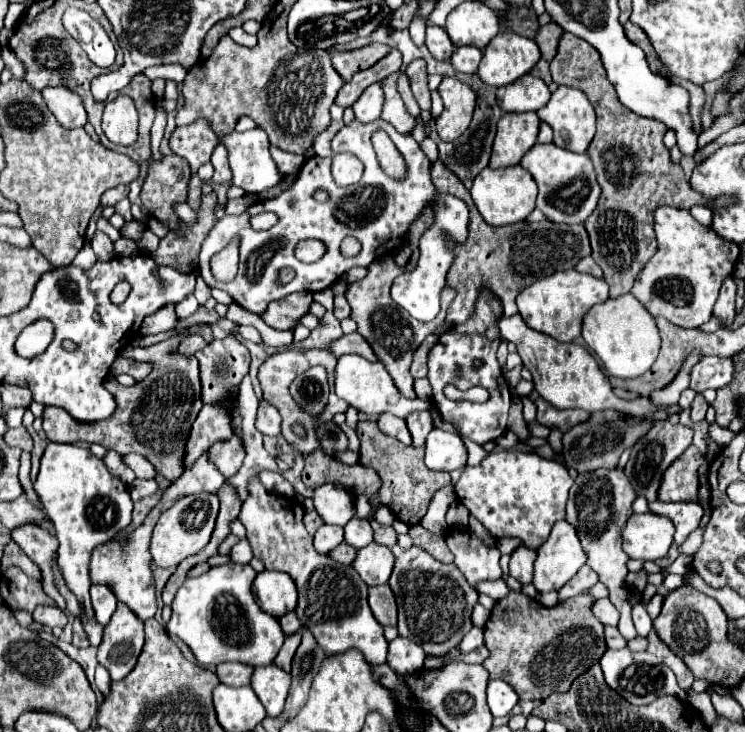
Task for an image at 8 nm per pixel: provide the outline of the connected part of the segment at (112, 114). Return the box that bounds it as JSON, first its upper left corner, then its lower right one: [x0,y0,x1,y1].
[104,95,138,146]

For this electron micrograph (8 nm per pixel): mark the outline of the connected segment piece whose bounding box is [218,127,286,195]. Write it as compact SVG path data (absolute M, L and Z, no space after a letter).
M254 127L250 131L244 131L244 133L238 133L238 131L232 131L224 137L218 137L222 145L226 145L226 151L228 151L228 161L230 161L230 169L232 169L232 185L238 185L242 187L246 193L258 193L262 195L264 191L268 189L274 189L278 187L286 175L282 175L274 163L274 159L270 157L270 143L268 143L268 135L264 133L264 129L260 127Z

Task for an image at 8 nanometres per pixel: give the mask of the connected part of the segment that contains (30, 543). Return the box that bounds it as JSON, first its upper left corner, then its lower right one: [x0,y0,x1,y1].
[11,523,66,609]

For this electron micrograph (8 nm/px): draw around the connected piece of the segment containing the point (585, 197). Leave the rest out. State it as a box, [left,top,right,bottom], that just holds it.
[520,143,600,223]

